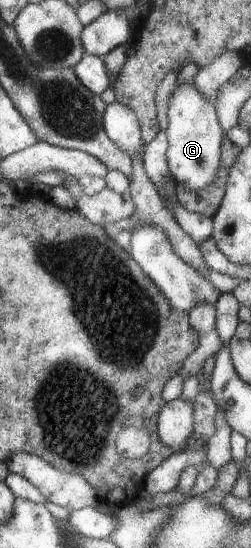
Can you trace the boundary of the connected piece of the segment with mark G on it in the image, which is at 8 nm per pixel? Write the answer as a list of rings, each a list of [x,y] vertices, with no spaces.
[[[176,83],[175,89],[173,89],[173,93],[171,97],[169,97],[168,107],[167,107],[167,119],[168,119],[168,127],[165,130],[167,136],[167,149],[165,150],[165,161],[168,167],[168,175],[171,177],[172,181],[175,183],[183,183],[184,187],[187,190],[200,190],[208,186],[212,181],[213,178],[216,176],[216,171],[219,165],[219,158],[221,153],[221,144],[222,139],[224,138],[224,131],[221,129],[220,123],[217,121],[215,117],[214,107],[213,104],[206,98],[199,93],[195,87],[191,84],[182,84],[179,86]]]

